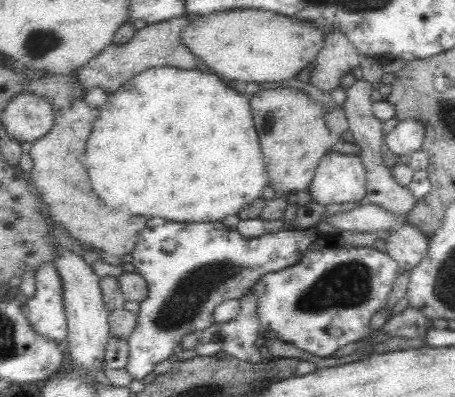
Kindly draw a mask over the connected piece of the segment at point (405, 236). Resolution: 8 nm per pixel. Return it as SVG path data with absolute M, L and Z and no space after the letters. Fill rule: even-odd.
M407 223L390 233L386 253L398 263L401 272L409 273L428 253L428 239L417 227Z

